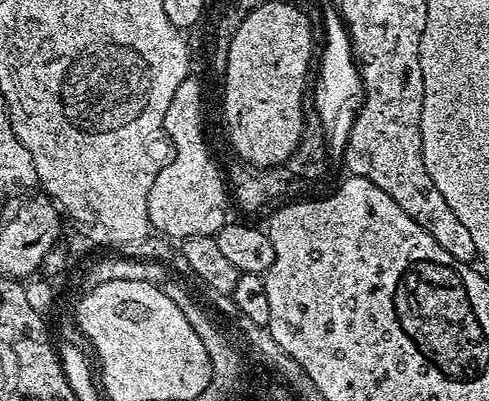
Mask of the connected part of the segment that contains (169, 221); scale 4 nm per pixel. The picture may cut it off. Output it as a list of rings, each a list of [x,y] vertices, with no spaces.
[[[191,74],[180,82],[172,103],[168,105],[168,114],[164,114],[164,130],[170,145],[174,148],[174,157],[160,174],[156,174],[156,182],[152,182],[152,191],[148,194],[148,218],[151,229],[155,233],[163,232],[171,236],[175,242],[190,240],[193,236],[214,236],[228,223],[226,216],[226,200],[228,204],[228,184],[224,172],[218,169],[216,161],[210,157],[210,148],[206,145],[206,132],[202,129],[202,84]]]

